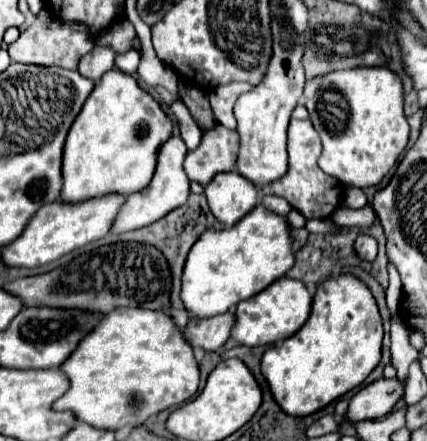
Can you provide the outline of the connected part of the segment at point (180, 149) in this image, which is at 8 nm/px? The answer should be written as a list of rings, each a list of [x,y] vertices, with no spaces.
[[[171,136],[171,138],[161,146],[157,170],[155,170],[155,176],[153,176],[151,184],[149,184],[147,188],[143,188],[139,194],[127,196],[127,202],[123,204],[121,212],[117,214],[117,218],[115,218],[115,222],[113,222],[113,228],[111,228],[113,234],[131,232],[131,230],[149,226],[149,224],[153,224],[155,220],[159,220],[159,218],[163,218],[165,214],[169,214],[171,210],[175,210],[175,208],[179,208],[181,204],[185,204],[185,200],[187,200],[187,196],[189,196],[189,178],[187,178],[187,174],[185,174],[185,170],[183,170],[185,154],[187,154],[187,146],[185,146],[185,142],[181,140],[181,136]]]

